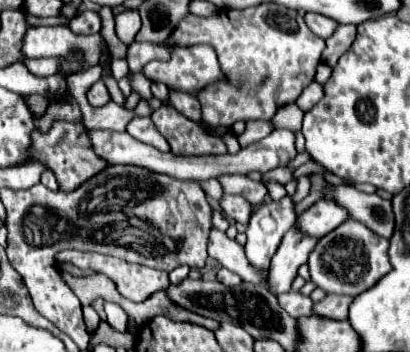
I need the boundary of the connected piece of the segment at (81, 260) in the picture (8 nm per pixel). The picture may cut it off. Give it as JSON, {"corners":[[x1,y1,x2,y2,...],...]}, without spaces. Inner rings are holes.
{"corners":[[63,250,57,254,57,262,71,262,81,270,95,270,109,276,121,295,133,302,142,302,157,290,169,284,169,276,163,270,155,270,141,264,129,264,121,258,101,252]]}

